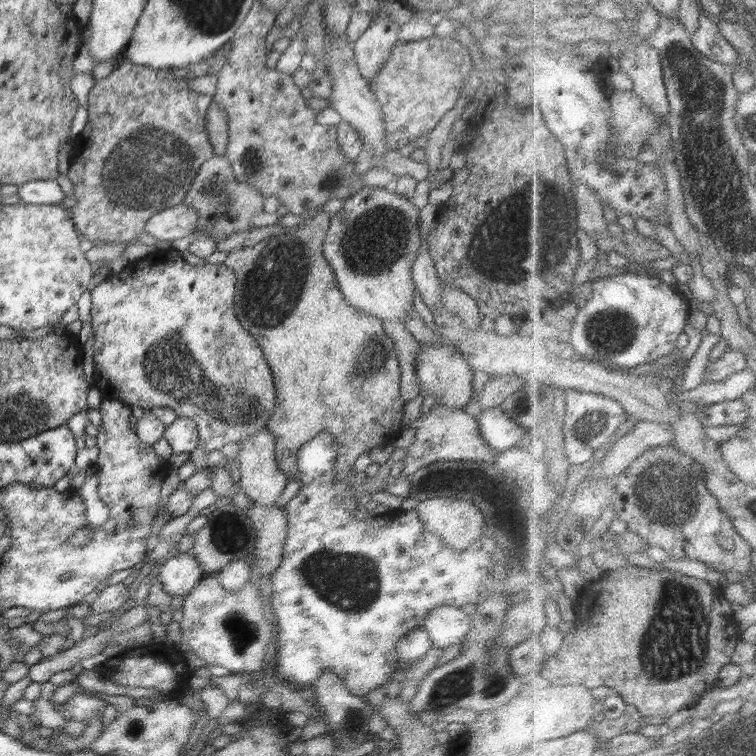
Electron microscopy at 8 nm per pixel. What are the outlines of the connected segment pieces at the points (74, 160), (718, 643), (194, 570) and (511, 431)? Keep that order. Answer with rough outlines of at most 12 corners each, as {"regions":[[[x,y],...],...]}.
{"regions":[[[121,56],[71,139],[68,212],[135,242],[215,155],[212,96]],[[605,570],[541,678],[644,717],[694,708],[743,630],[720,590]],[[178,552],[157,578],[168,594],[187,595],[205,576],[194,556]],[[507,407],[478,409],[486,444],[498,454],[518,446],[524,428]]]}

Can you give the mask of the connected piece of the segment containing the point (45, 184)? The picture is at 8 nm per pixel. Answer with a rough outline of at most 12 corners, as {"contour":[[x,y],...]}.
{"contour":[[30,180],[20,202],[59,205],[65,194],[56,180]]}

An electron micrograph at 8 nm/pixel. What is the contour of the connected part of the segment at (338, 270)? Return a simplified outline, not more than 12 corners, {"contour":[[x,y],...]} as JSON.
{"contour":[[362,187],[322,253],[353,308],[414,311],[418,209]]}

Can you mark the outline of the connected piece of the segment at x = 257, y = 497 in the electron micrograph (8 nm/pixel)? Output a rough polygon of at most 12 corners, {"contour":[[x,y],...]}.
{"contour":[[266,428],[240,441],[241,489],[279,506],[290,477]]}

